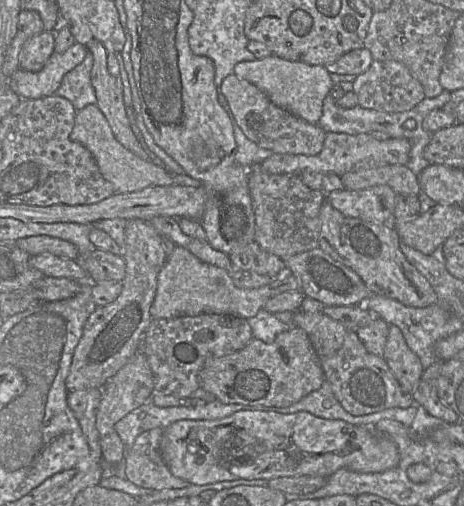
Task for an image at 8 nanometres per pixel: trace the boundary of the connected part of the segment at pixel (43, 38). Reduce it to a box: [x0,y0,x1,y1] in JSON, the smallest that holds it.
[19,31,55,70]

